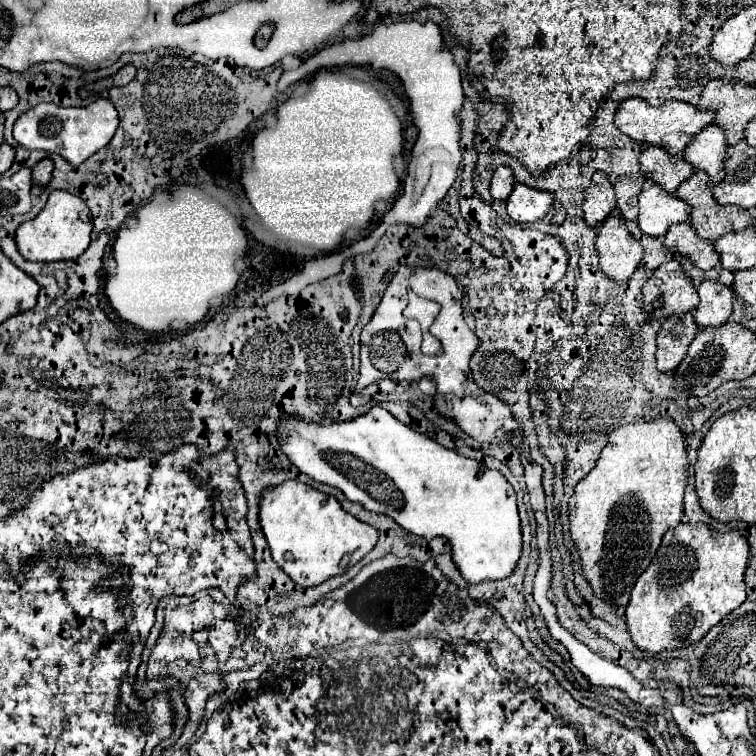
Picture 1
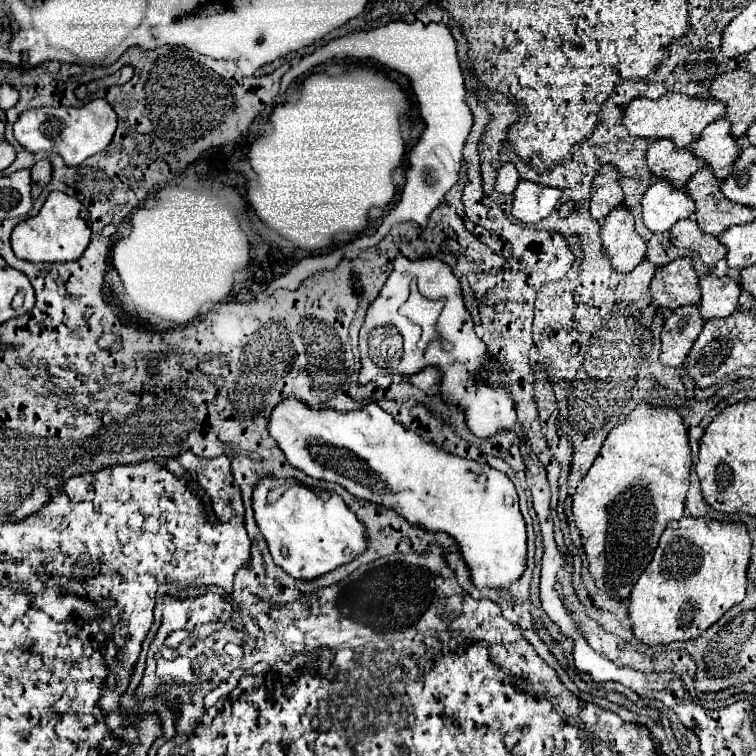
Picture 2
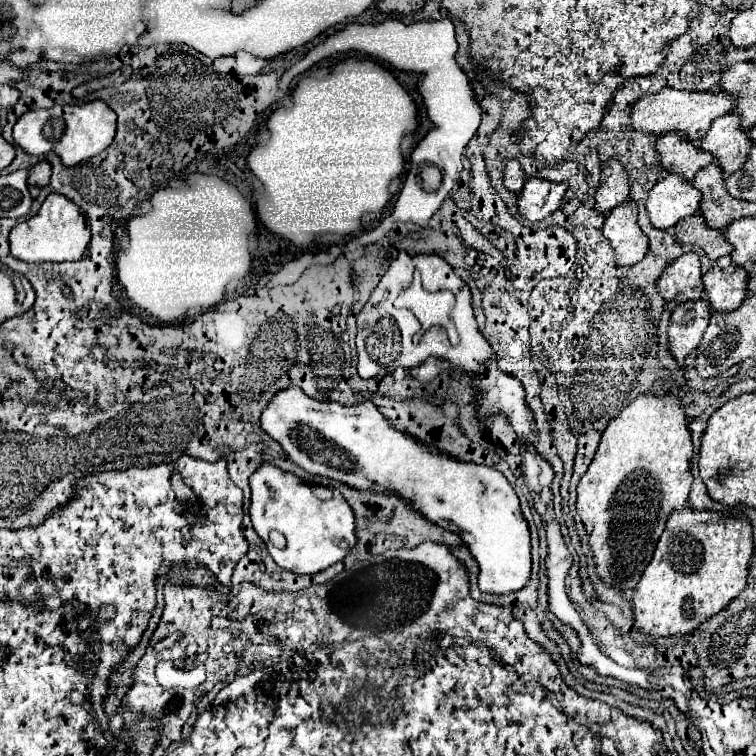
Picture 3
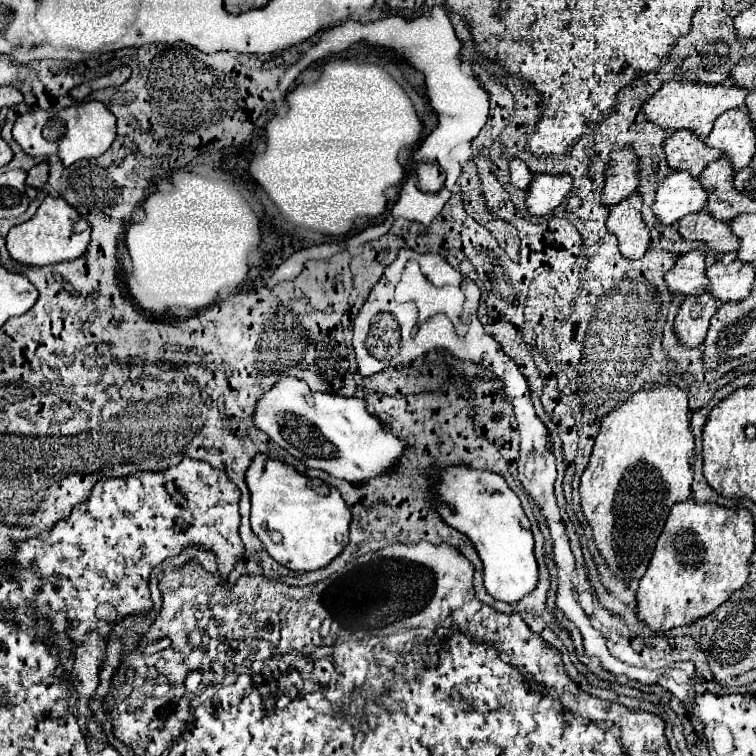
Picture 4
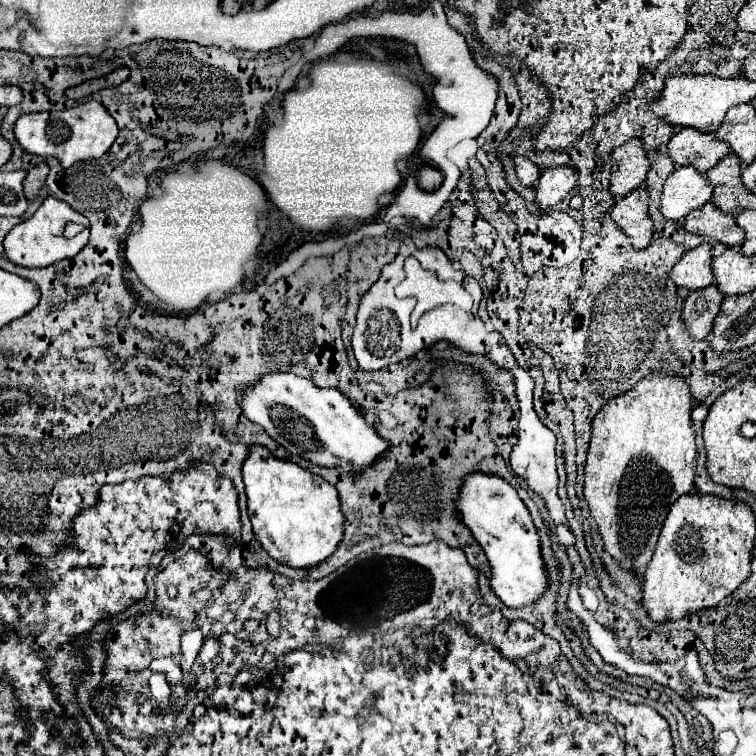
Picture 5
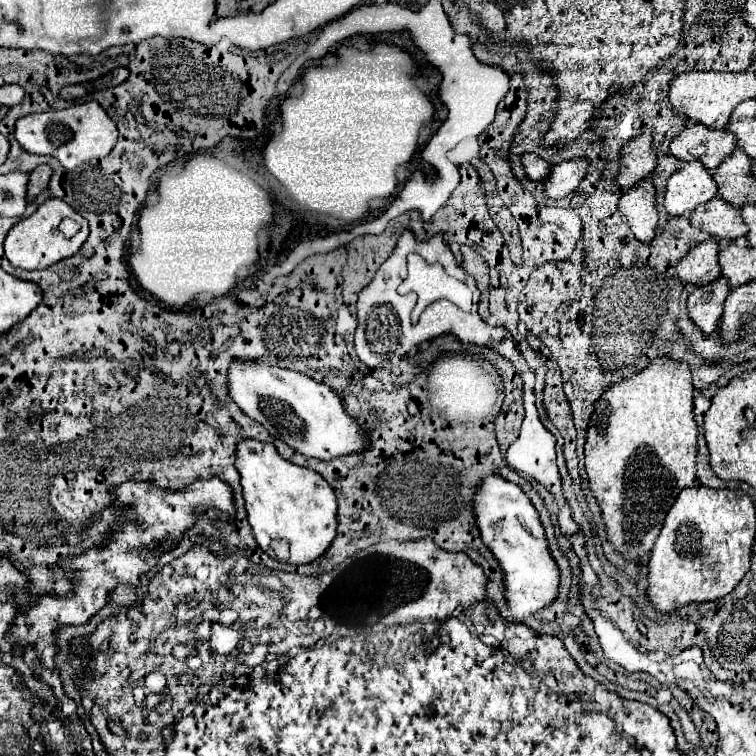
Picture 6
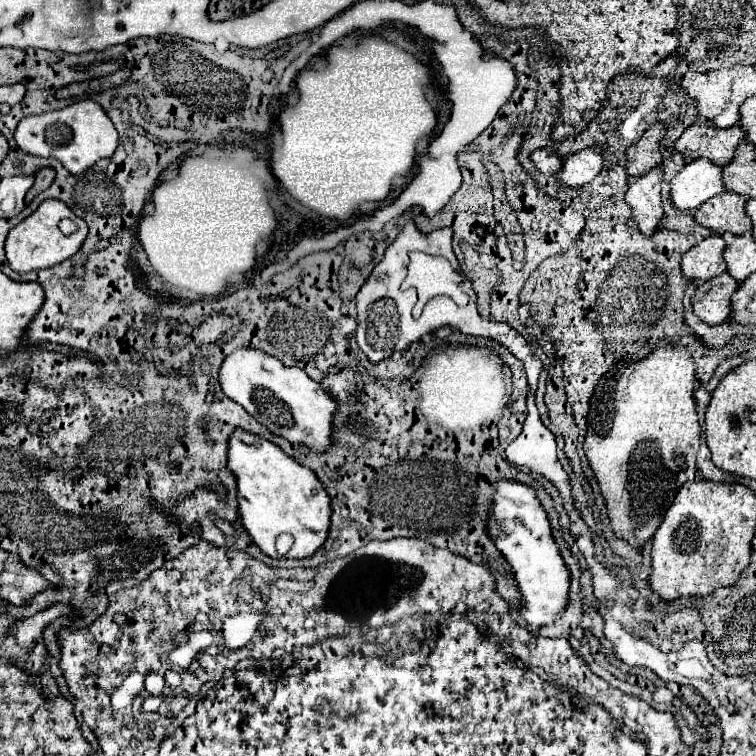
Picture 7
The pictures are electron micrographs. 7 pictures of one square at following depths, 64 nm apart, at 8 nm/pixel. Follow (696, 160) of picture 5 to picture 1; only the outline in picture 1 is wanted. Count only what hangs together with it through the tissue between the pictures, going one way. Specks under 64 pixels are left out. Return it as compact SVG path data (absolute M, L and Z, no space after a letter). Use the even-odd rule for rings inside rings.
M646 146L638 162L646 180L660 184L670 194L676 192L680 182L684 182L694 174L694 168L688 162L680 160L680 156L668 154L664 148L658 146Z

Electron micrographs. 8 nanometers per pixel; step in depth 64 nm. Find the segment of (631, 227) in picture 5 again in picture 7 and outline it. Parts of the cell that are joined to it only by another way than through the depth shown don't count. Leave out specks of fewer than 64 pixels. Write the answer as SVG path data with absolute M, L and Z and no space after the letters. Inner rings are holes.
M654 168L642 178L634 180L624 194L624 202L632 212L632 220L636 222L638 230L644 236L652 236L658 228L662 218L662 204L660 204L660 172L662 168Z

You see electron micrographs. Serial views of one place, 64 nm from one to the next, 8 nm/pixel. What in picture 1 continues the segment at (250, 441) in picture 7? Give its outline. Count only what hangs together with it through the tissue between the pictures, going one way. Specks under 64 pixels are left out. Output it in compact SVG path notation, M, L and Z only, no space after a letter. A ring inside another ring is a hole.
M288 480L276 488L268 488L262 494L260 524L262 524L264 536L268 540L268 546L272 550L274 562L302 588L318 586L324 580L346 572L356 562L360 562L376 546L376 540L378 540L376 528L372 528L372 526L360 522L358 518L354 518L352 514L344 512L336 498L322 494L322 492L310 488L308 484L302 484L296 480Z

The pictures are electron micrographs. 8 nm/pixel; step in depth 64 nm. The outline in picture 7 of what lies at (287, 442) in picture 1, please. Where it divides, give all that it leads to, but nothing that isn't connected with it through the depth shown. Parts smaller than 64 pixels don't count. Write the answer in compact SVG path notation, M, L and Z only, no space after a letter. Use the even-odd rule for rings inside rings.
M240 348L230 354L220 368L222 392L238 402L252 418L264 424L272 434L300 444L310 452L324 454L332 446L336 400L322 388L322 384L308 378L300 368L288 368L280 360L250 348ZM500 480L492 496L486 528L490 540L496 544L496 548L512 568L516 588L522 594L522 604L518 608L520 616L532 626L544 626L552 622L568 604L570 574L564 560L560 558L548 516L540 506L534 490L520 482Z

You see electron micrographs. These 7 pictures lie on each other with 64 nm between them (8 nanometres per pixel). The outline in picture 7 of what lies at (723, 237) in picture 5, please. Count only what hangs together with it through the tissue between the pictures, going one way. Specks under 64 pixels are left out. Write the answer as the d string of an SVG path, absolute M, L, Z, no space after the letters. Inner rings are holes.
M722 192L720 196L706 200L694 212L694 220L720 236L726 232L740 236L752 228L750 218L744 212L744 196L736 196L732 192Z

